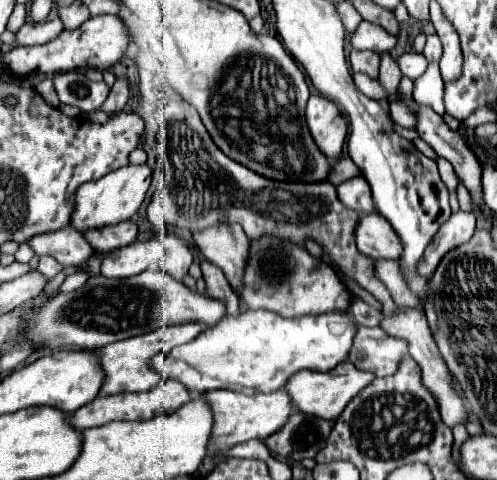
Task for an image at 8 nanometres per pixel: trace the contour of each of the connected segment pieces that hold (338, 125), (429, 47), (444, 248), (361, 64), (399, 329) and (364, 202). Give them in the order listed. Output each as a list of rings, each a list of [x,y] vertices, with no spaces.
[[[312,95],[306,107],[306,121],[320,151],[324,151],[330,159],[336,159],[348,135],[346,119],[336,103],[322,95]]]
[[[436,33],[434,35],[428,35],[428,39],[426,39],[424,57],[428,61],[440,61],[440,57],[442,57],[442,45],[440,45],[440,39],[438,39]]]
[[[466,211],[452,213],[452,217],[438,229],[438,233],[432,239],[432,243],[426,247],[426,251],[424,251],[422,259],[420,259],[420,265],[416,265],[418,273],[422,277],[426,277],[426,279],[432,277],[436,267],[438,267],[438,263],[442,261],[442,257],[450,249],[470,241],[474,231],[476,231],[474,213],[466,213]]]
[[[352,49],[350,53],[350,65],[352,65],[352,71],[360,71],[360,73],[366,73],[368,77],[372,79],[378,79],[378,65],[380,65],[380,57],[372,51],[358,51],[358,49]]]
[[[398,307],[398,313],[394,317],[384,317],[382,321],[382,329],[386,333],[390,333],[392,337],[402,337],[406,343],[408,343],[408,349],[410,349],[410,355],[414,357],[414,361],[420,365],[422,369],[422,383],[424,387],[434,395],[436,403],[438,403],[438,411],[440,411],[440,417],[444,421],[446,427],[454,427],[454,425],[466,425],[468,423],[468,417],[470,417],[470,411],[464,403],[464,399],[460,397],[460,393],[456,391],[454,387],[454,381],[452,381],[452,373],[448,371],[444,359],[440,357],[440,351],[436,349],[436,343],[430,335],[430,329],[428,329],[428,323],[426,323],[426,317],[424,313],[420,313],[418,309],[404,309],[404,307]]]
[[[354,177],[350,181],[344,181],[336,189],[338,189],[340,201],[348,209],[354,209],[360,215],[376,211],[374,201],[372,201],[372,193],[370,193],[370,185],[368,185],[368,181],[364,177]]]

